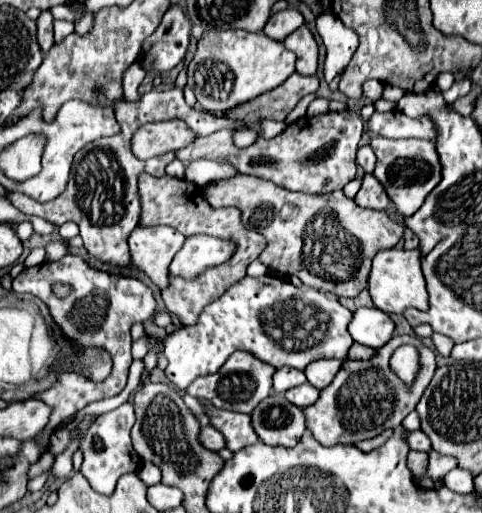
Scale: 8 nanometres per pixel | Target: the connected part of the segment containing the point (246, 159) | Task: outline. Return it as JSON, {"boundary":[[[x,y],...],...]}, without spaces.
{"boundary":[[[355,111],[325,113],[317,117],[301,117],[299,121],[287,125],[287,129],[273,137],[259,137],[251,147],[237,149],[231,139],[231,131],[221,129],[207,137],[195,139],[191,145],[175,151],[175,159],[189,165],[199,159],[229,159],[241,173],[257,175],[269,179],[289,191],[303,193],[331,193],[343,189],[351,179],[355,179],[355,153],[363,133],[363,121]]]}

